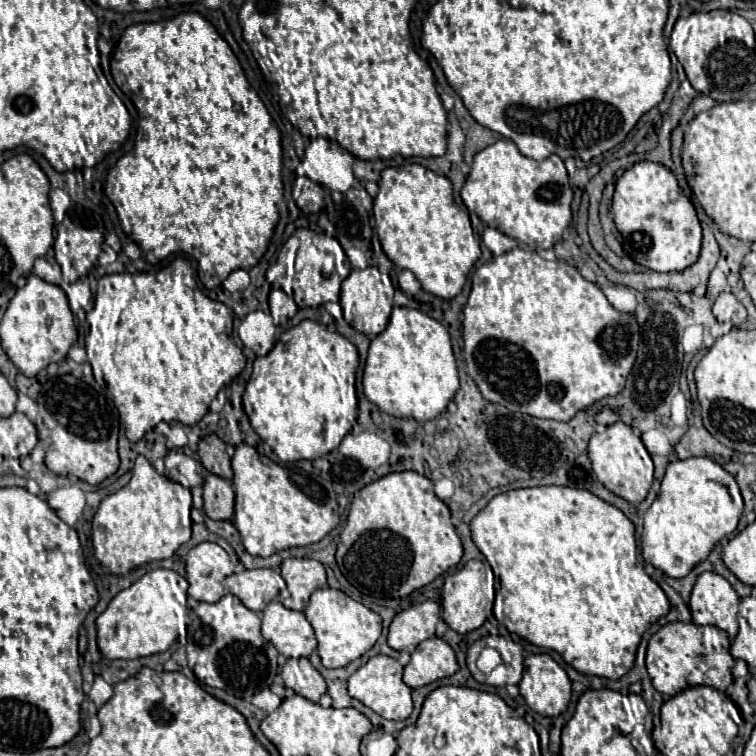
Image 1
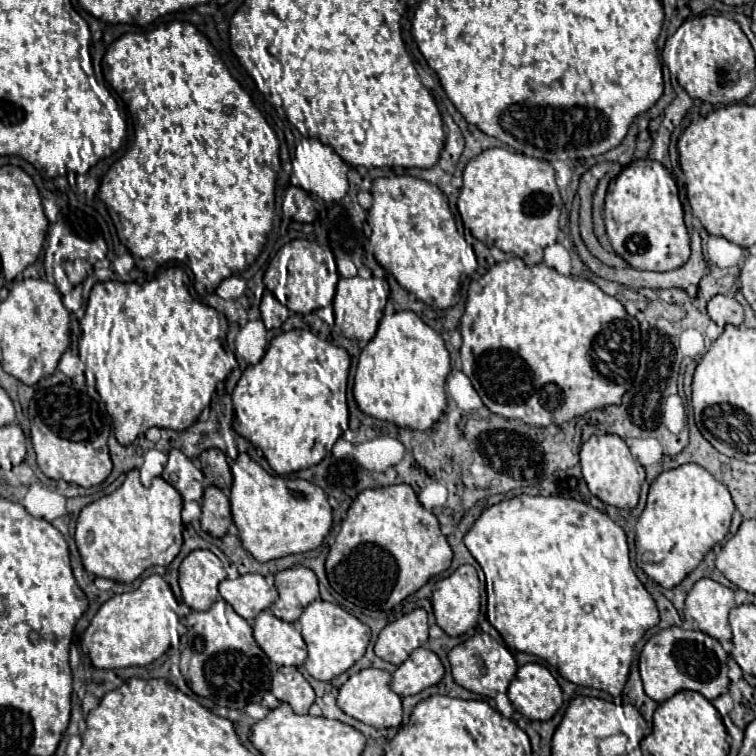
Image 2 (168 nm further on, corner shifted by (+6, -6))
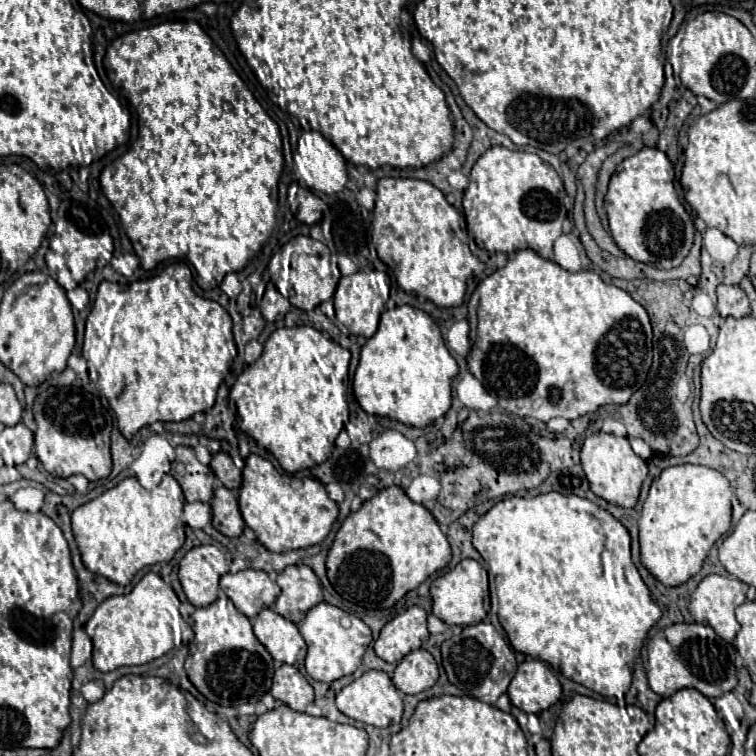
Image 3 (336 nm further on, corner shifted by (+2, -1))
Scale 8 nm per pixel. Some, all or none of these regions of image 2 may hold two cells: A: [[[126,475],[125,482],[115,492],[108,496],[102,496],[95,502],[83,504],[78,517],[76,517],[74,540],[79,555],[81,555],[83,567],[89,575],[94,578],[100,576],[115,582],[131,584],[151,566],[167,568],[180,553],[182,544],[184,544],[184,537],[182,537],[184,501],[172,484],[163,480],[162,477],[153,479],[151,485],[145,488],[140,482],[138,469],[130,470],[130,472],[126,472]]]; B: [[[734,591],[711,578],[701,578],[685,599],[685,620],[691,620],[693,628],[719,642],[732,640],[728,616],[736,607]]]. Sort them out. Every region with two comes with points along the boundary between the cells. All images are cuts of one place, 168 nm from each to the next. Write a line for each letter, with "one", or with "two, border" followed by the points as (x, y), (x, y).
A: one
B: one

